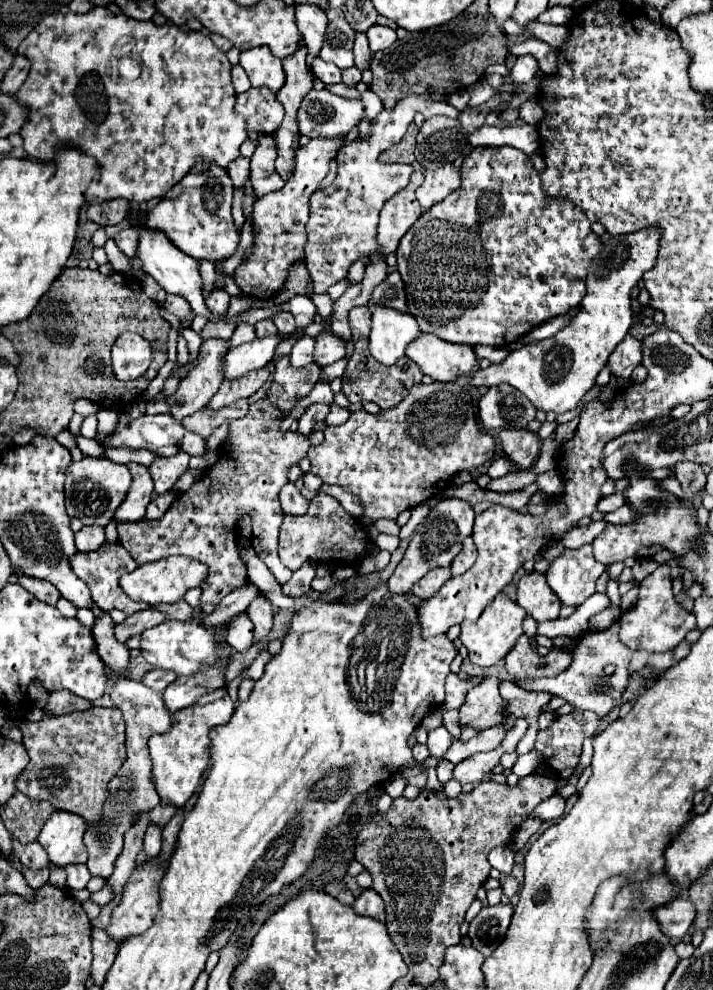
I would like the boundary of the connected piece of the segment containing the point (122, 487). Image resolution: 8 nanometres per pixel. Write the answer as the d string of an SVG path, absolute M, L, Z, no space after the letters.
M83 458L79 462L71 462L67 468L65 480L65 506L71 518L79 518L85 526L107 526L113 518L117 506L125 500L125 494L131 484L129 468L123 464L115 464L109 460Z

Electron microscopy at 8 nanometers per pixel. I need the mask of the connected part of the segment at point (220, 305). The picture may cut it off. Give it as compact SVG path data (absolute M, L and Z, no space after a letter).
M213 290L207 298L205 298L205 304L209 308L209 312L217 318L223 318L225 312L229 310L229 300L231 296L225 292L225 290Z

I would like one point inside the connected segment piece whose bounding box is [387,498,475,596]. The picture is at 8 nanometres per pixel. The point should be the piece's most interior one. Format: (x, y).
(438, 541)

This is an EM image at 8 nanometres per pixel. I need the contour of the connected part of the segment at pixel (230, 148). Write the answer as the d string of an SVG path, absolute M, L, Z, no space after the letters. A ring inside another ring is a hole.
M67 6L57 10L55 14L45 16L39 26L21 42L21 48L17 48L19 54L27 56L31 62L31 72L29 78L25 80L25 84L21 86L21 90L17 92L17 98L23 104L29 104L29 118L25 122L25 128L21 130L21 138L23 138L23 148L27 152L29 158L39 160L39 162L51 162L55 158L55 150L69 146L69 148L79 148L81 152L85 152L87 156L93 156L99 164L99 172L93 176L93 184L87 186L85 190L85 202L105 202L105 200L113 200L113 198L125 198L125 200L135 200L135 202L147 202L151 198L163 198L165 192L169 192L169 188L173 188L173 184L177 184L197 162L207 162L207 164L217 164L221 168L227 168L231 160L239 158L239 146L247 140L247 132L245 132L245 122L241 120L241 116L237 116L233 112L235 106L235 90L231 84L231 62L227 60L225 52L221 52L209 36L201 34L201 32L185 32L175 24L165 24L165 26L155 26L151 20L147 22L139 22L133 20L125 14L113 14L107 8L99 6L93 8L87 14L75 14L71 12ZM129 52L137 52L141 56L141 74L135 80L127 80L119 74L119 58L129 54Z

